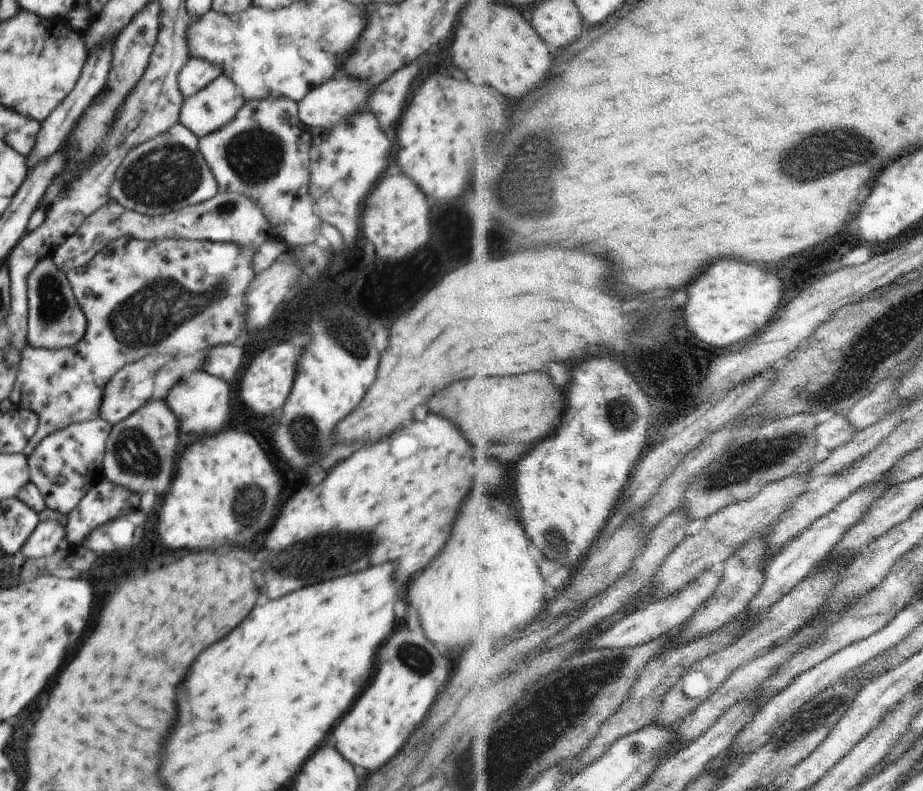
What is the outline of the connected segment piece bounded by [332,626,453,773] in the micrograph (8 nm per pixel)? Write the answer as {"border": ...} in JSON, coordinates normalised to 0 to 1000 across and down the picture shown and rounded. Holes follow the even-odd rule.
{"border":[[[431,794],[410,822],[407,855],[392,875],[388,887],[384,887],[384,895],[379,895],[379,900],[360,923],[362,943],[371,958],[375,958],[384,971],[392,971],[399,977],[407,976],[441,944],[466,893],[472,887],[485,852],[491,850],[483,834],[485,828],[479,823],[475,829],[475,822],[459,807],[455,794]],[[431,867],[438,875],[436,885],[431,885]]]}

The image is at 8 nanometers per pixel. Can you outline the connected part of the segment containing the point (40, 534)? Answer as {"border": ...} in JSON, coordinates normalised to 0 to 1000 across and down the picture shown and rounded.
{"border":[[[65,657],[43,659],[24,690],[22,699],[27,708],[54,703],[64,690],[70,688],[69,680],[70,662],[65,662]]]}

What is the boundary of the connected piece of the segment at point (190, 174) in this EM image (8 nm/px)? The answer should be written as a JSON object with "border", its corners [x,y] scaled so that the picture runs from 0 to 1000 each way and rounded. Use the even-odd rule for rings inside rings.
{"border":[[[193,154],[180,167],[147,185],[134,200],[124,230],[119,233],[119,252],[139,265],[164,274],[193,265],[193,260],[197,263],[228,253],[237,243],[237,235],[215,190],[216,180],[217,174],[210,167]],[[158,200],[167,200],[167,212],[163,212]]]}

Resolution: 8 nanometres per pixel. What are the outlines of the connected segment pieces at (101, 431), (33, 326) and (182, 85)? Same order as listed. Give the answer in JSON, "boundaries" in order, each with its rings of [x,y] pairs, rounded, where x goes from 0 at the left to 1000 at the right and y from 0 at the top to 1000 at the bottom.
{"boundaries":[[[[111,528],[74,537],[67,544],[49,551],[30,578],[33,608],[46,623],[46,630],[54,645],[63,645],[69,651],[85,640],[89,628],[114,604],[112,579],[121,537]]],[[[56,322],[41,329],[39,336],[33,341],[28,364],[30,373],[29,435],[37,440],[65,442],[65,440],[79,439],[89,430],[95,405],[82,382],[73,345],[63,341]]],[[[205,73],[193,94],[193,111],[198,124],[209,123],[217,113],[230,104],[239,87],[217,73]]]]}

